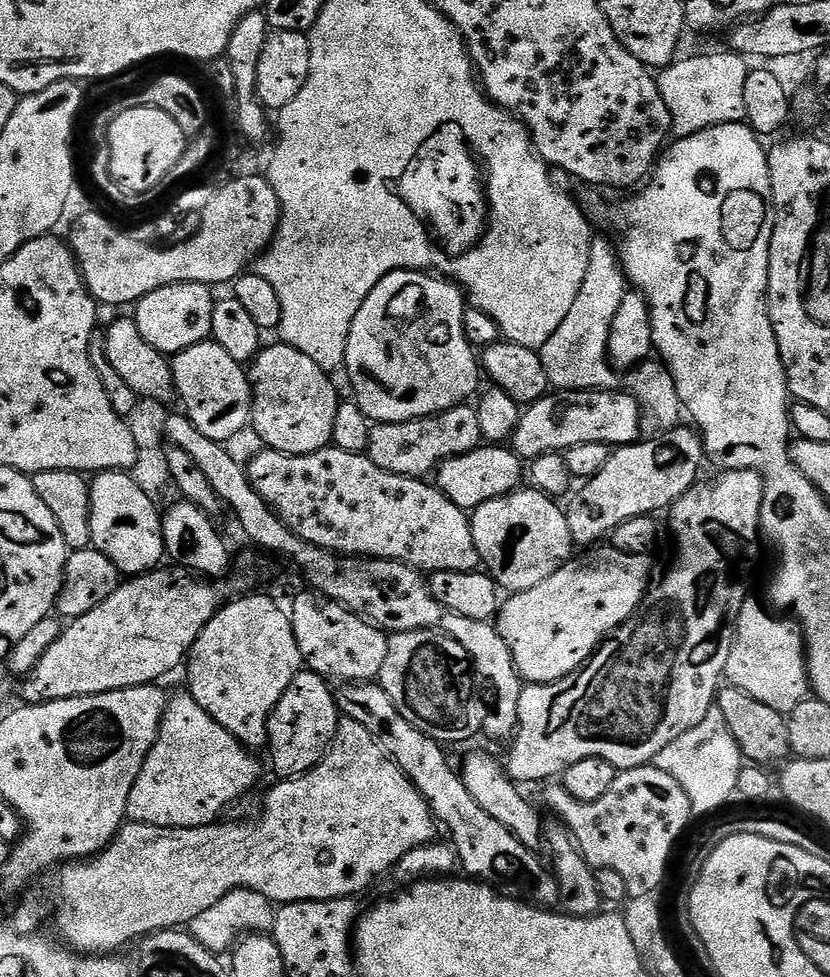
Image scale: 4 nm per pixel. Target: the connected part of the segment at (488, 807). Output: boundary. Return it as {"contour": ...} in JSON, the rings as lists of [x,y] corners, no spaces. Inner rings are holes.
{"contour":[[[472,752],[464,760],[462,775],[466,790],[470,790],[470,798],[490,814],[502,826],[506,826],[522,841],[530,851],[539,853],[545,847],[542,835],[542,819],[536,813],[536,808],[530,801],[524,800],[524,796],[519,792],[517,781],[508,774],[507,767],[496,756],[491,756],[488,752]]]}

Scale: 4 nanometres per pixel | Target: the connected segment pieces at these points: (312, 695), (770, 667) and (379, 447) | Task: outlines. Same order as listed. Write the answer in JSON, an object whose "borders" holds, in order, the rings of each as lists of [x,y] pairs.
{"borders":[[[[301,670],[294,682],[290,682],[286,694],[282,694],[278,706],[274,706],[268,719],[266,748],[272,751],[272,768],[277,777],[305,776],[328,755],[342,719],[337,697],[328,687],[330,684],[325,677],[311,670]]],[[[751,598],[739,605],[734,616],[732,649],[724,674],[731,687],[750,694],[750,698],[758,698],[758,702],[770,706],[770,710],[787,714],[794,710],[794,706],[798,706],[798,702],[805,700],[810,692],[804,634],[795,619],[773,614],[765,608]]],[[[461,406],[421,420],[376,424],[370,434],[366,455],[378,466],[382,466],[382,470],[390,470],[390,474],[428,478],[445,460],[481,447],[483,440],[482,425],[478,422],[476,408]]]]}

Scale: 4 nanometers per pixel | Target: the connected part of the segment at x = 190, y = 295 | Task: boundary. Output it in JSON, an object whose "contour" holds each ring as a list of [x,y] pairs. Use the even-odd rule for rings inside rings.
{"contour":[[[171,284],[146,294],[134,305],[134,319],[138,330],[159,352],[175,354],[200,344],[212,334],[214,310],[213,289],[206,284]]]}

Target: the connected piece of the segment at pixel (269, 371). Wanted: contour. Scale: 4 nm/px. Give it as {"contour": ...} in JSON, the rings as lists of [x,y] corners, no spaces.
{"contour":[[[275,342],[261,347],[260,353],[250,365],[252,386],[252,424],[256,432],[265,440],[267,447],[273,452],[285,452],[288,456],[298,454],[314,454],[318,450],[332,444],[334,424],[342,403],[341,398],[331,385],[329,373],[314,362],[314,358],[306,358],[302,350],[294,350],[294,346],[283,342]]]}

